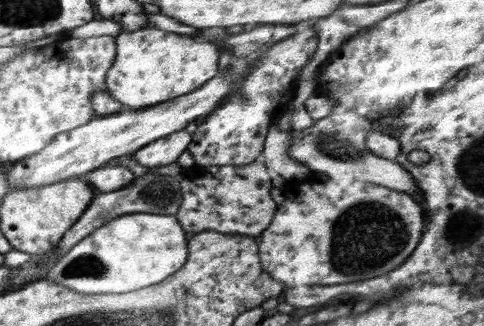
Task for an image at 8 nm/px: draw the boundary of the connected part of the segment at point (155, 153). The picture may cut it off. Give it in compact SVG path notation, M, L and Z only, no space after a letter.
M185 129L180 130L148 142L133 154L133 158L140 165L148 168L170 165L187 150L188 145L191 144L191 139L191 133L186 132Z

